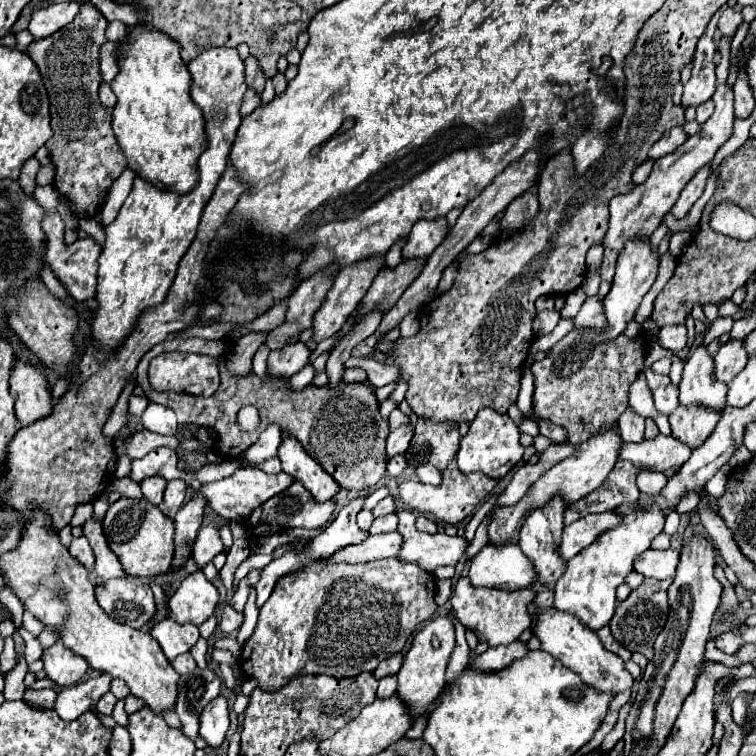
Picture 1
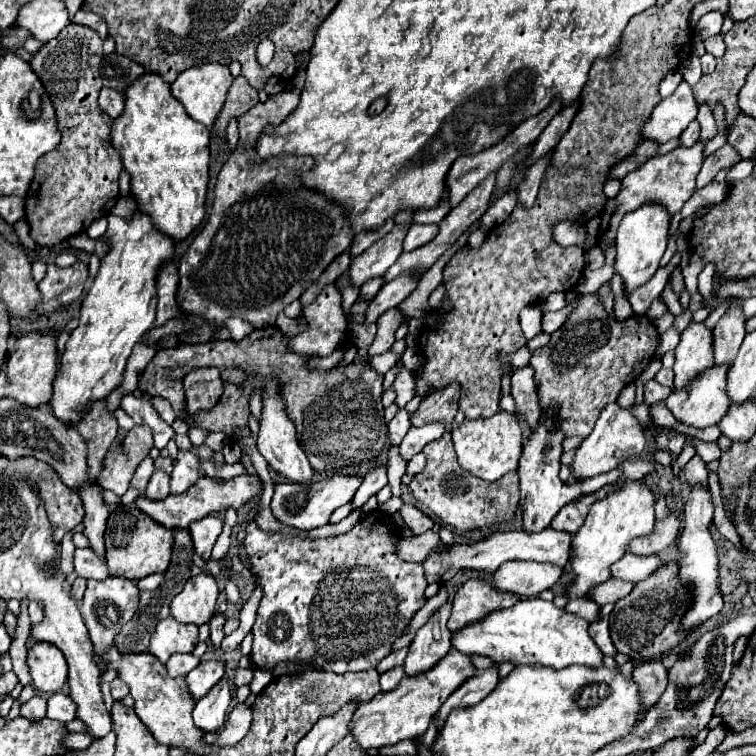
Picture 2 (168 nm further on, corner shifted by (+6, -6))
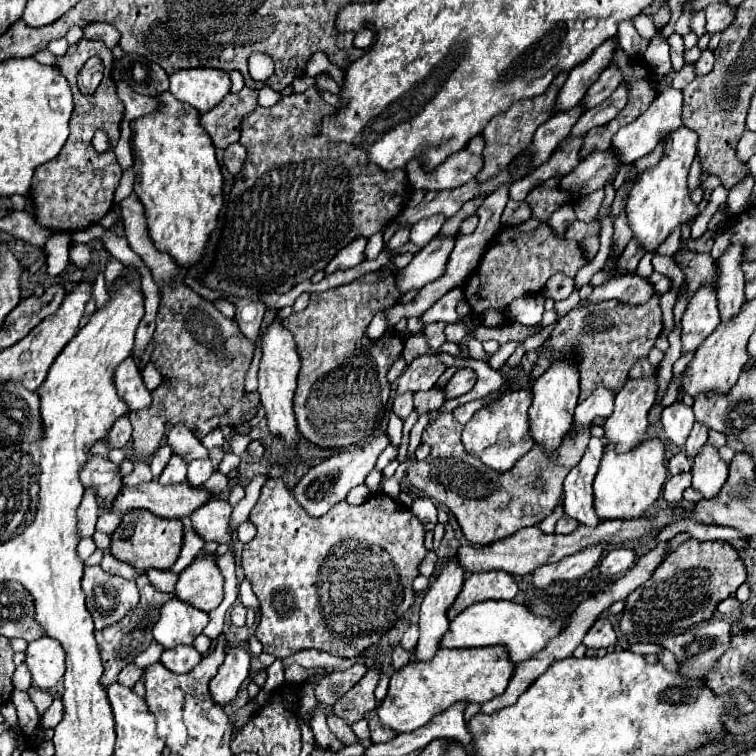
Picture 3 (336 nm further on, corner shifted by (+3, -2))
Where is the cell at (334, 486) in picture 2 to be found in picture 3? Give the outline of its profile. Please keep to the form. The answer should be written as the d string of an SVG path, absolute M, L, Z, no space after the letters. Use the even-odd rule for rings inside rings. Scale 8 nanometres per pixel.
M374 432L370 436L370 442L364 444L358 450L350 450L350 452L340 452L336 456L330 456L328 460L320 462L318 466L310 468L308 474L304 478L300 478L300 482L292 488L292 496L296 498L296 502L314 518L324 516L334 504L342 502L346 498L346 494L362 484L366 480L366 476L374 470L376 458L382 454L382 450L390 444L390 438L384 432Z

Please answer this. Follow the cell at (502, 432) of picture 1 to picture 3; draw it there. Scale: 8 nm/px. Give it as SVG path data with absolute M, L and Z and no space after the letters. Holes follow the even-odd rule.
M522 388L504 394L494 406L480 408L462 431L462 444L466 452L480 458L486 466L496 472L508 472L532 448L532 438L528 438L530 404L532 392L528 388Z

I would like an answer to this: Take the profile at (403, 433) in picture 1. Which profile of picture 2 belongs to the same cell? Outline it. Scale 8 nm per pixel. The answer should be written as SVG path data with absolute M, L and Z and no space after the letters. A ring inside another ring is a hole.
M401 408L397 412L397 416L389 422L389 438L391 438L391 444L399 444L401 438L405 438L405 434L409 432L409 428L411 428L409 412L405 408Z

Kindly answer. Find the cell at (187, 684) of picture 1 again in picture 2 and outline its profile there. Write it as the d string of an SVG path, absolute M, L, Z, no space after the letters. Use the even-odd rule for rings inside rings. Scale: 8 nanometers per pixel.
M215 656L207 662L201 662L195 670L191 670L185 676L189 692L193 694L195 700L199 700L223 678L223 674L225 674L225 658L223 656Z

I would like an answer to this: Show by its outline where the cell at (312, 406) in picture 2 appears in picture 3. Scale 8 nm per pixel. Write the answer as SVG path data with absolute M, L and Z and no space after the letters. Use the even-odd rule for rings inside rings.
M370 272L350 284L310 294L308 308L284 320L302 360L294 394L294 414L300 434L310 444L328 450L352 446L380 426L390 398L386 372L402 356L404 342L394 330L388 330L376 340L386 344L374 344L366 338L366 328L378 310L392 306L398 298L394 278L380 280Z

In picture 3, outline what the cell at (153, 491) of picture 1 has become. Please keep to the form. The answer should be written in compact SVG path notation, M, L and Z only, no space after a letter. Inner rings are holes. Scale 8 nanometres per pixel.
M172 456L164 468L164 472L158 478L160 484L176 484L176 482L186 482L186 462L182 458Z

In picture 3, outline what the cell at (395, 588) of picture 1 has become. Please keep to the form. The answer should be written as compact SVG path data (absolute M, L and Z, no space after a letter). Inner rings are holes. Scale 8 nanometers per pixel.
M268 478L250 512L250 522L258 532L254 540L244 544L242 566L260 600L262 616L256 638L262 642L264 652L286 658L294 652L316 648L334 656L354 658L370 646L376 646L414 604L416 592L412 582L420 574L418 566L426 556L426 530L418 518L412 518L406 506L386 494L374 492L360 506L340 502L324 518L312 518L296 506L296 500L280 478Z

